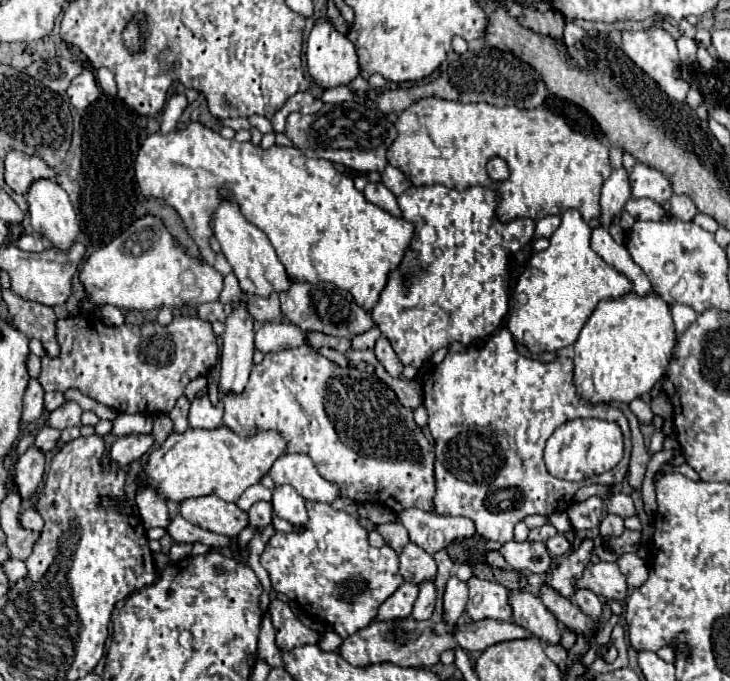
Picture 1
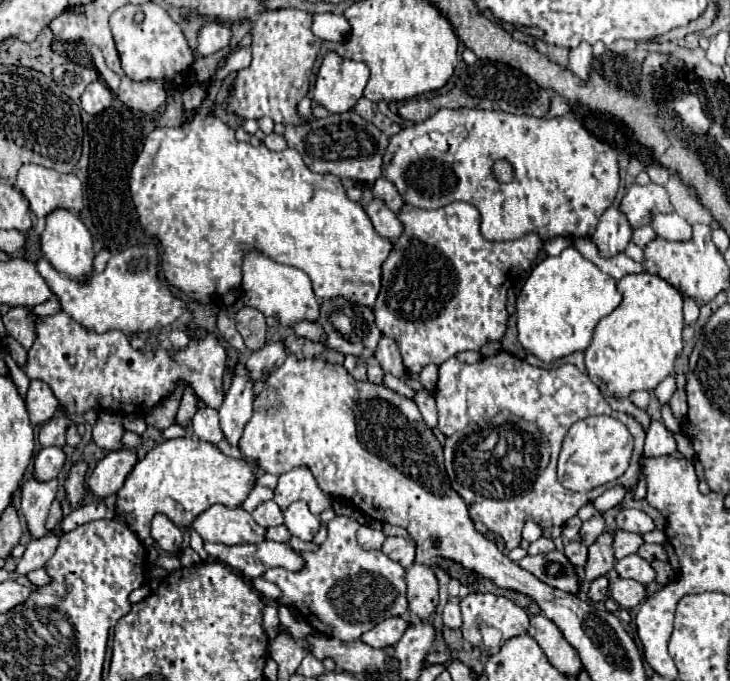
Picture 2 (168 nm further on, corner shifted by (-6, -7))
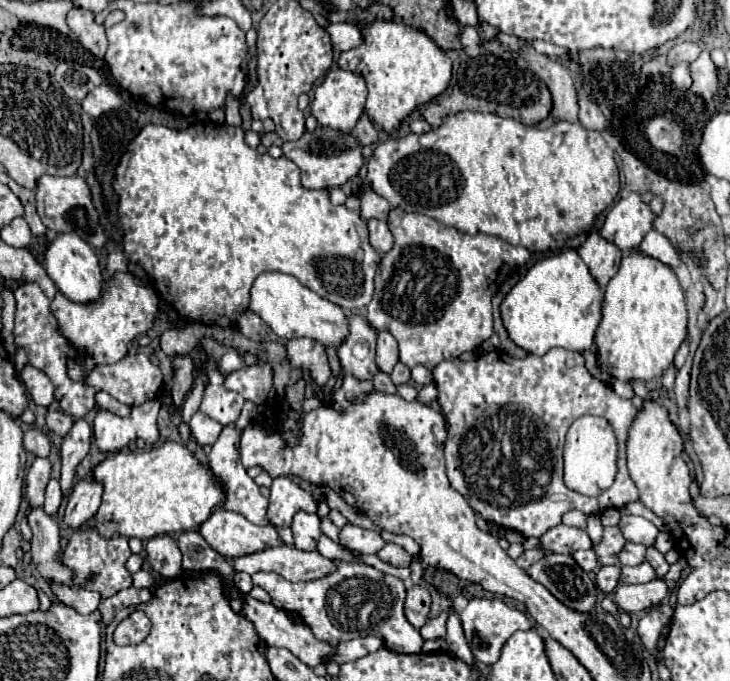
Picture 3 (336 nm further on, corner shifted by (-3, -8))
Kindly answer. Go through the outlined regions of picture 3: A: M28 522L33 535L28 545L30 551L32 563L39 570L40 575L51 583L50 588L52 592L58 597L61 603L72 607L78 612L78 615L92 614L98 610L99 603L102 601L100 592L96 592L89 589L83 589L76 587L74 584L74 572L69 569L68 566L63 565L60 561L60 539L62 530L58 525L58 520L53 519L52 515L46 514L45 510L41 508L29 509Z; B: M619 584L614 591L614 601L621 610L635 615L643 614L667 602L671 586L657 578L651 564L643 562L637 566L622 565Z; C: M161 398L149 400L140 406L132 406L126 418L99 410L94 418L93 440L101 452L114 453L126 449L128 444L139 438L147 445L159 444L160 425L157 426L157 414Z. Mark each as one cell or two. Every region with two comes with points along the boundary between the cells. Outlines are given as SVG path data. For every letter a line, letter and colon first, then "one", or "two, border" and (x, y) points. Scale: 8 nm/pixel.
A: two, border (51, 583), (56, 582), (76, 588)
B: two, border (655, 578), (644, 583), (619, 583)
C: one

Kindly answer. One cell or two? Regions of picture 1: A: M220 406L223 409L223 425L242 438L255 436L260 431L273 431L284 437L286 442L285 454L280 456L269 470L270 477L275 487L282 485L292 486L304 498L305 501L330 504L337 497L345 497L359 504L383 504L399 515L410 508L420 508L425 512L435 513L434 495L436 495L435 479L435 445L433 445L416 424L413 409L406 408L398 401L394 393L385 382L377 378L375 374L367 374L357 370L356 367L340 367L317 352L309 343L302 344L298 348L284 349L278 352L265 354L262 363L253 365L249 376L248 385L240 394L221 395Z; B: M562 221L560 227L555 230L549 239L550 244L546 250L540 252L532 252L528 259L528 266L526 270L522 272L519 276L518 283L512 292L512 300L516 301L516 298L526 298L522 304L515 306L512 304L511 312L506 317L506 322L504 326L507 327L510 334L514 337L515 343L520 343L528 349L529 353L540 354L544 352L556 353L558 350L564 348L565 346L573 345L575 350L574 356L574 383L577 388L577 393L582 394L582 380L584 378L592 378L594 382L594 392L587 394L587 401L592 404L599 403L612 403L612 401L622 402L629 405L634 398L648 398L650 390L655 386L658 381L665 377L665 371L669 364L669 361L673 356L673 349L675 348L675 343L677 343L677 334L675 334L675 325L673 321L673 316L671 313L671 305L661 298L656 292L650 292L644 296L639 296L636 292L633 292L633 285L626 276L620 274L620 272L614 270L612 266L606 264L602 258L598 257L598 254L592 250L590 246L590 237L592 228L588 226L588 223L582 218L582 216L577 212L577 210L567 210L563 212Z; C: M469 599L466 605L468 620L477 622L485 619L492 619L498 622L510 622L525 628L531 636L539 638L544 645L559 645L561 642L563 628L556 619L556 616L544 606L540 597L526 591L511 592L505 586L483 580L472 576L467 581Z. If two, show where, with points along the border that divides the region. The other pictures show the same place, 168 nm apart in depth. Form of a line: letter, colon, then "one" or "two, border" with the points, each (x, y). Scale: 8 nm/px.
A: two, border (285, 453), (305, 453), (317, 471), (337, 488), (339, 496)
B: two, border (632, 291), (630, 290), (617, 297), (602, 299), (581, 327), (573, 344)
C: two, border (509, 593), (508, 601), (513, 620)

